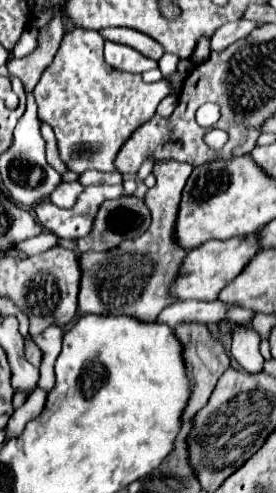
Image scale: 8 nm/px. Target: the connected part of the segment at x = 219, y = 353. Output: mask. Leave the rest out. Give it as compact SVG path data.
M182 324L174 334L182 344L190 396L210 396L218 378L230 366L224 346L210 336L204 324Z

